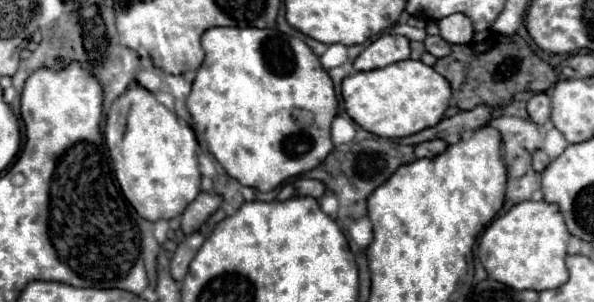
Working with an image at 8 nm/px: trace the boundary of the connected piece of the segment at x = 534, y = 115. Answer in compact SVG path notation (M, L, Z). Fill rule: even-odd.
M536 93L530 97L530 101L526 103L526 111L530 115L530 119L538 125L544 125L550 119L552 113L552 103L550 97L546 93Z

